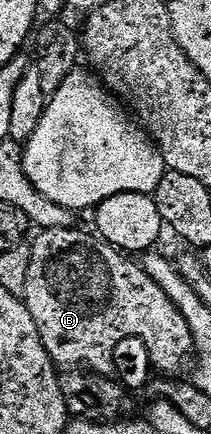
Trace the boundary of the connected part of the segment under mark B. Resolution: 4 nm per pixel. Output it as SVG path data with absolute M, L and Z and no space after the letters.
M48 227L38 232L39 236L33 239L31 243L31 252L33 253L33 262L29 265L29 281L25 284L25 293L21 296L24 303L27 304L29 313L33 313L33 321L37 321L37 333L41 333L41 341L45 345L45 349L49 353L49 357L60 368L63 369L86 369L94 371L96 375L114 376L115 366L113 365L113 349L117 349L117 345L121 345L121 341L125 341L129 337L137 337L141 341L145 341L145 345L149 349L149 357L151 358L151 366L159 373L179 373L183 366L188 366L189 360L192 358L195 350L195 342L193 341L193 333L189 329L189 321L185 321L185 317L177 309L177 305L173 305L173 301L169 301L169 297L165 293L165 289L161 289L161 285L157 285L157 281L153 281L153 277L149 277L149 273L145 273L142 262L135 263L130 254L118 251L113 245L109 245L98 234L92 233L90 230L79 231L75 227Z

